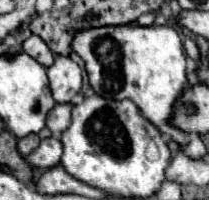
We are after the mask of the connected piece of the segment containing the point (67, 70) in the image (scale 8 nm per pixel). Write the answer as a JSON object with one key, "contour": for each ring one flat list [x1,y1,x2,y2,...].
{"contour":[[55,57,47,75,55,103,71,103,71,99,81,91,81,69,69,57]]}

